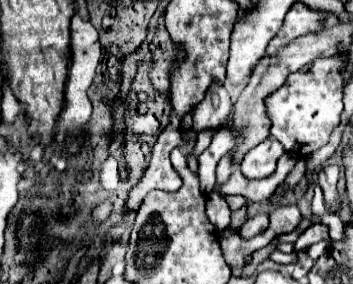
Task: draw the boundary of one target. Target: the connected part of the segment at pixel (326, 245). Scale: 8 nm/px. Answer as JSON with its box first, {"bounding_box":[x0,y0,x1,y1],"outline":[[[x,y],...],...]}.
{"bounding_box":[307,237,333,260],"outline":[[[329,237],[326,240],[321,240],[318,243],[312,244],[307,250],[308,256],[314,260],[317,260],[322,254],[330,250],[332,242],[333,240]]]}

